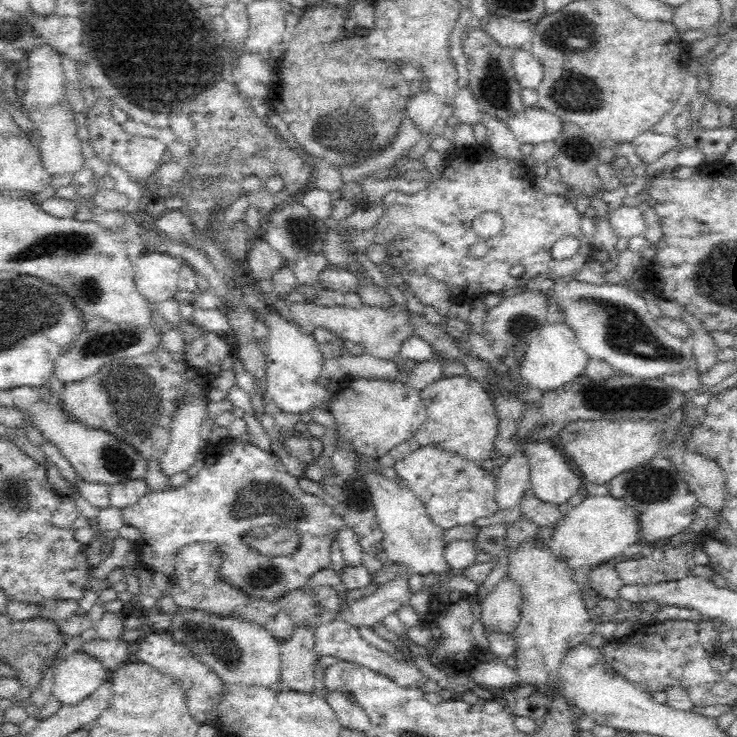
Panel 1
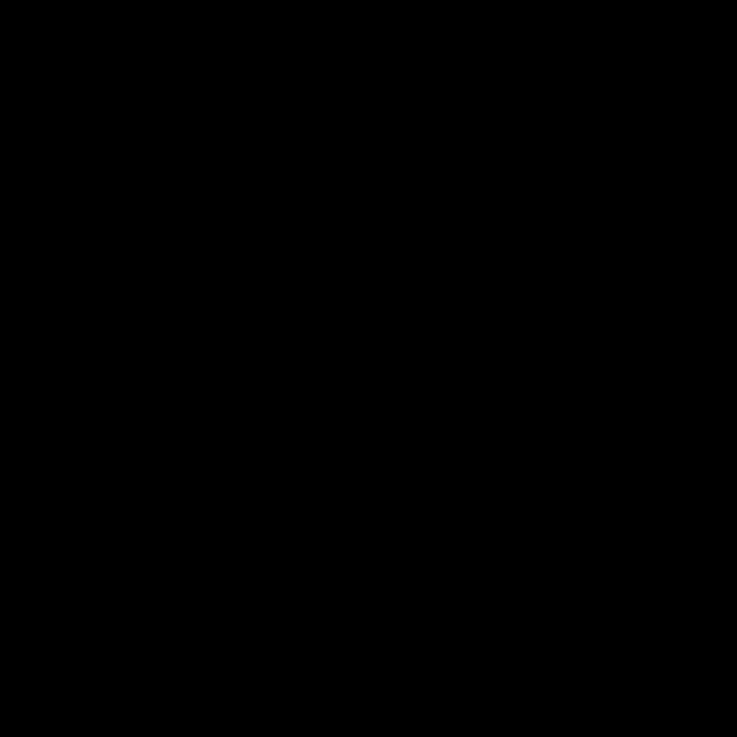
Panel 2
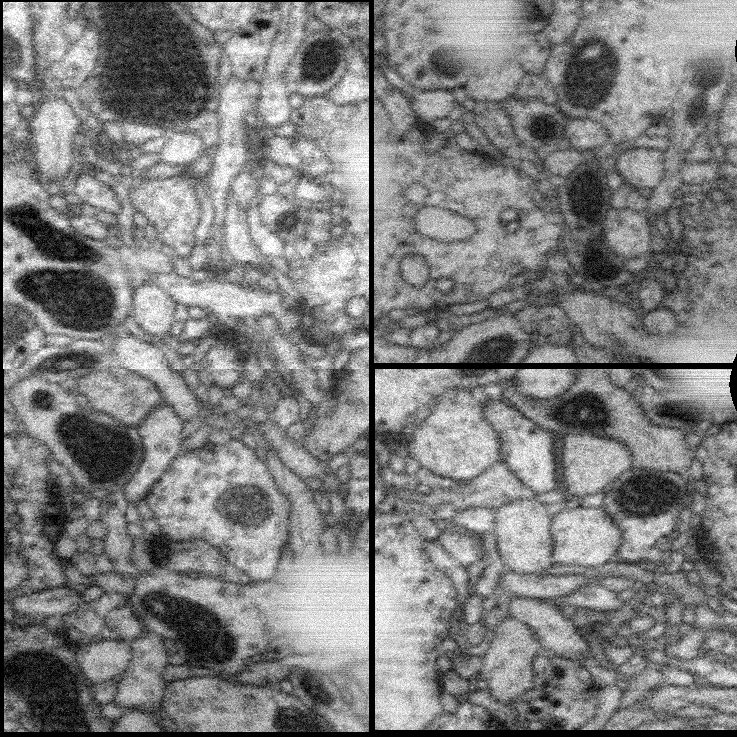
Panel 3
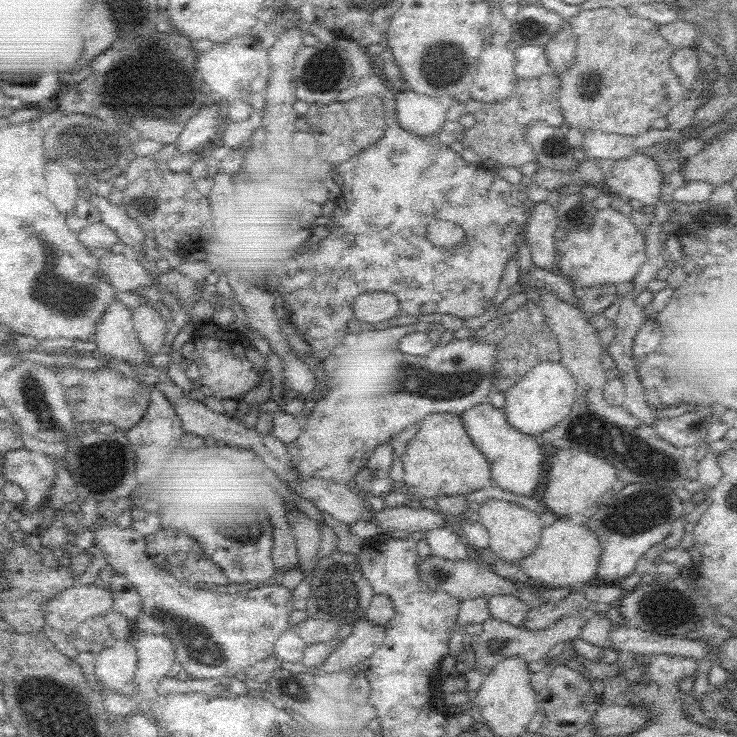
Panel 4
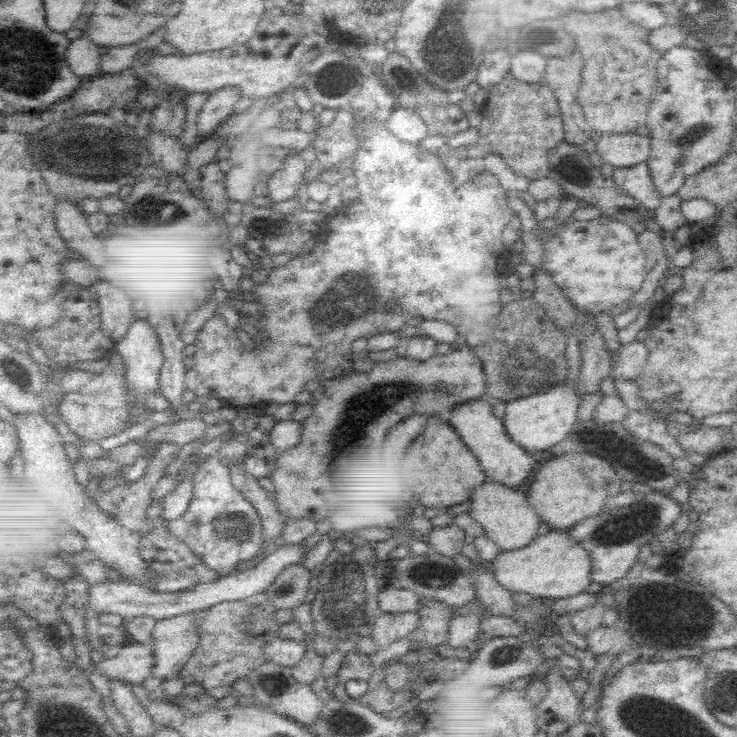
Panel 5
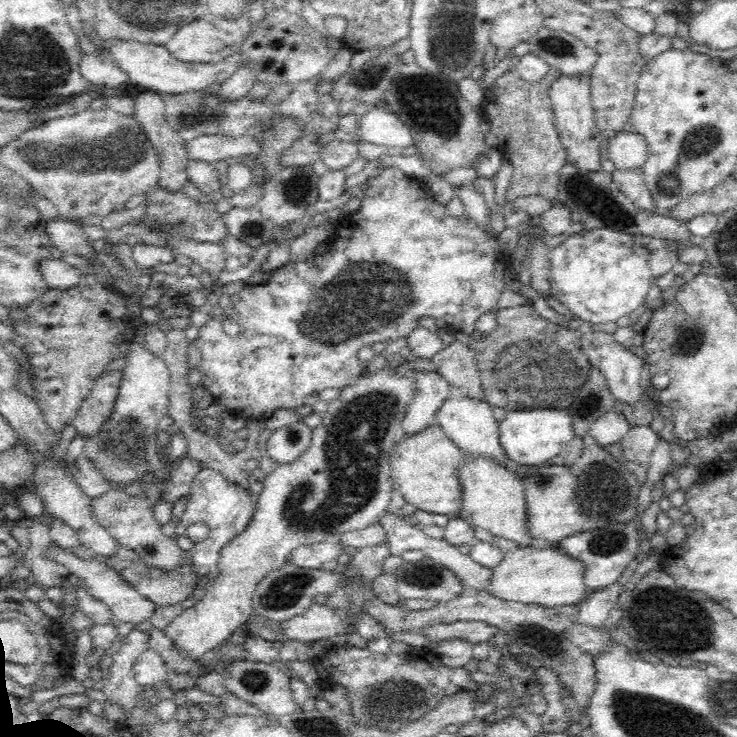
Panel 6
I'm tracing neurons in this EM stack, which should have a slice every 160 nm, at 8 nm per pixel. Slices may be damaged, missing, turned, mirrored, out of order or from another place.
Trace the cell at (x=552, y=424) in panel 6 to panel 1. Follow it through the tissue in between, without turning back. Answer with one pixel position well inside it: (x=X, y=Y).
(x=553, y=359)

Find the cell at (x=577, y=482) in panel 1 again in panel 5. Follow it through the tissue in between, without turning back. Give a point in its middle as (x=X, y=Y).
(x=504, y=462)

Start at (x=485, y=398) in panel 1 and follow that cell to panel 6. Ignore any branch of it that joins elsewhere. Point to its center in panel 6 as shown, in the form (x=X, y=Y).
(x=425, y=469)

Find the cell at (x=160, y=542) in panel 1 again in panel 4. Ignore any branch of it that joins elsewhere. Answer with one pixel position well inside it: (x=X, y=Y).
(x=235, y=529)

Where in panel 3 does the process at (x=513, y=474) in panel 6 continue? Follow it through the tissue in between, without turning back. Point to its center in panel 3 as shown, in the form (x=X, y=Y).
(x=524, y=529)

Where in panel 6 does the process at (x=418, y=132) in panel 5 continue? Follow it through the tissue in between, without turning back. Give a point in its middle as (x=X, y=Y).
(x=378, y=127)

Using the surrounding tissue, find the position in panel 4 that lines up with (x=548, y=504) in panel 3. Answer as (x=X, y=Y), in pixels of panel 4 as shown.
(x=542, y=512)

